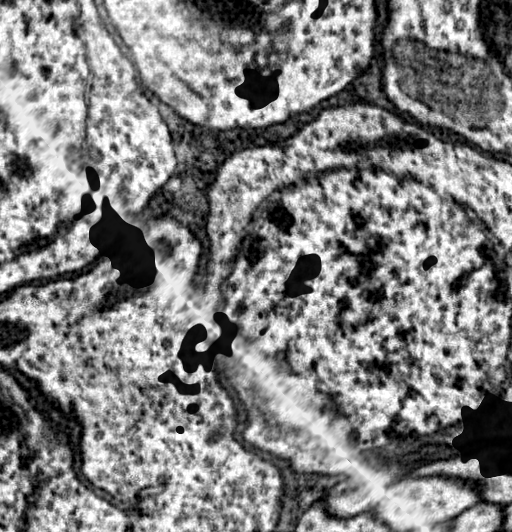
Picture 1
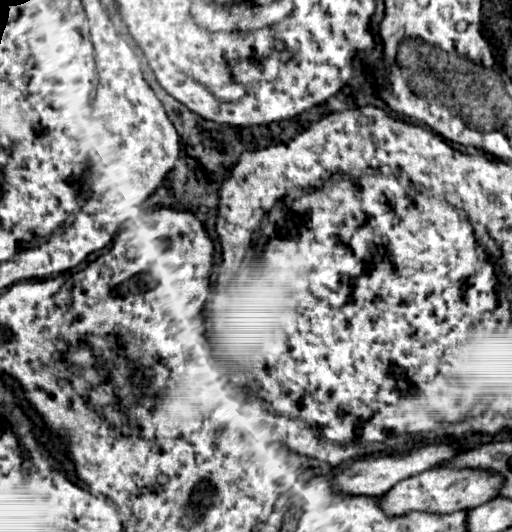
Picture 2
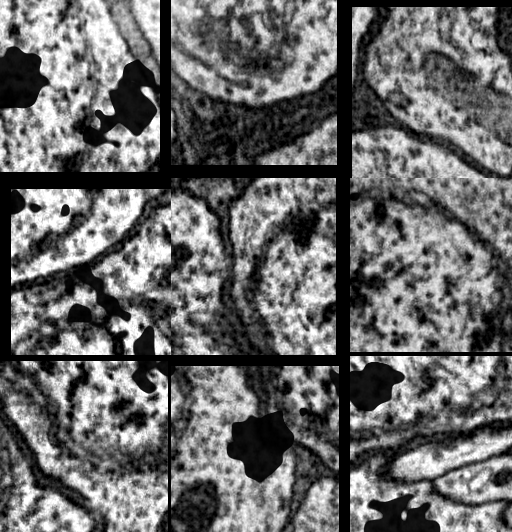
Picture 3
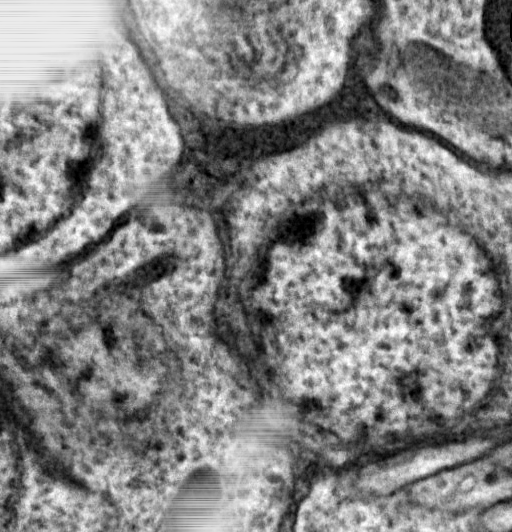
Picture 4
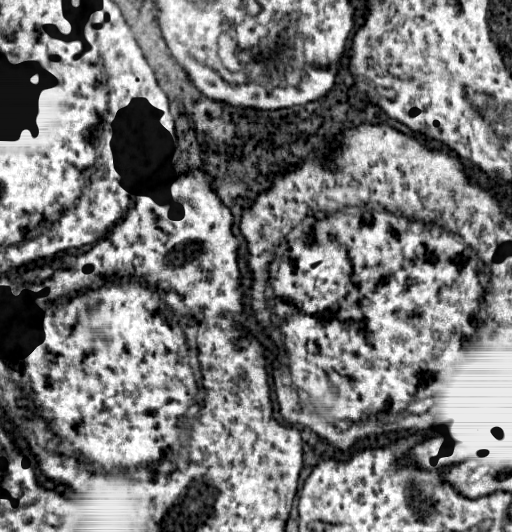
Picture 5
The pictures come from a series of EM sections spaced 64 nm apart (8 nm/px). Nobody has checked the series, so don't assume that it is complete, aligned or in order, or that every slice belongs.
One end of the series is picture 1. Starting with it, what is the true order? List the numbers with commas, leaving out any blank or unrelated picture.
1, 2, 4, 3, 5

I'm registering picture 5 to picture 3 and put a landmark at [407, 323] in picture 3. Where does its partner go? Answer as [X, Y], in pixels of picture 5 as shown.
[398, 327]

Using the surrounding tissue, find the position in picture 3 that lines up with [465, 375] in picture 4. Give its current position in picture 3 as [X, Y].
[473, 376]

